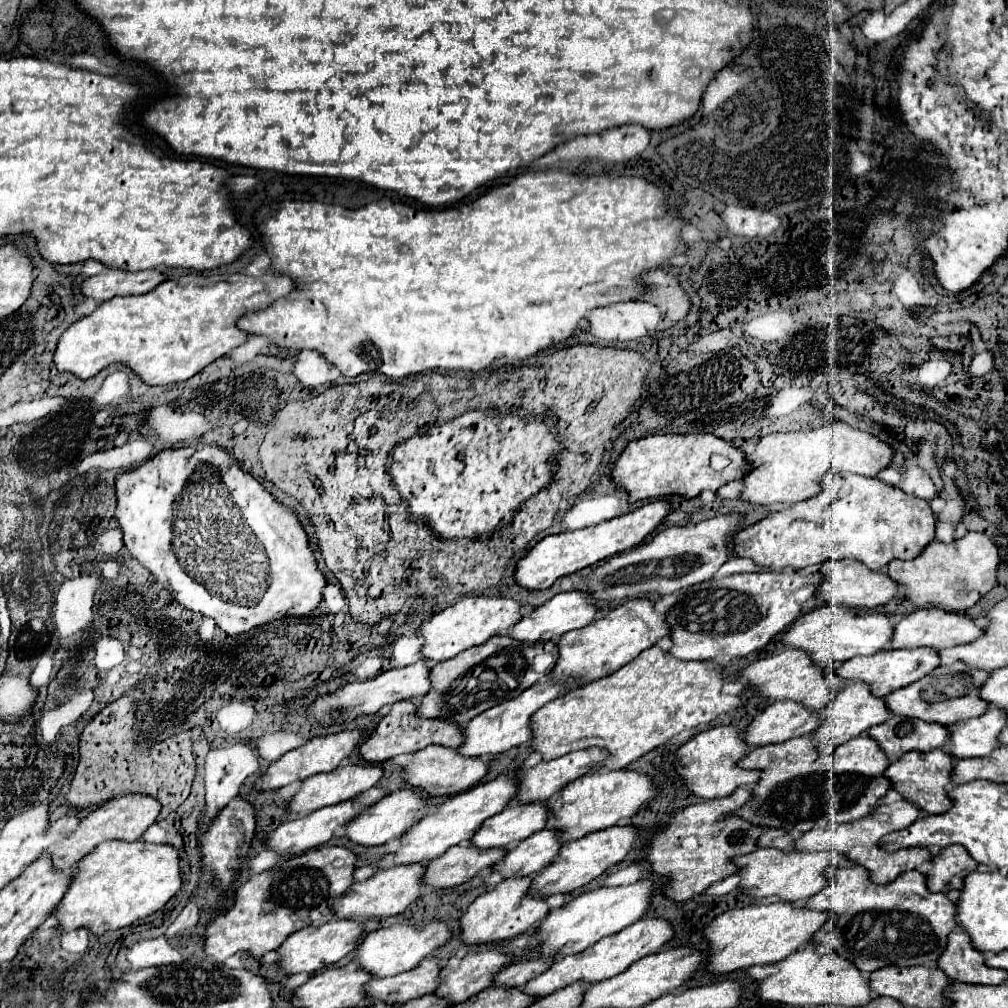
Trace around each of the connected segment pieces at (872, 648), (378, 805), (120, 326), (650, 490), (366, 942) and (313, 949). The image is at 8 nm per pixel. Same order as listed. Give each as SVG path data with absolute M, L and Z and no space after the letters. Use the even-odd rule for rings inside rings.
M821 606L809 614L799 616L787 632L781 636L781 644L789 648L805 650L811 662L821 666L831 666L833 662L845 662L853 656L871 656L887 646L893 634L893 624L885 614L871 610L847 610L839 606Z
M413 788L399 790L399 792L383 796L379 802L375 802L367 810L363 810L357 818L347 822L345 838L349 838L355 844L361 844L361 846L381 846L387 840L399 838L405 830L409 830L425 814L427 814L427 804L421 800L421 796Z
M103 270L85 278L81 284L83 296L103 304L61 334L53 354L55 368L87 380L111 364L133 362L125 366L149 386L189 380L207 364L225 356L249 338L235 324L239 314L261 310L277 298L287 296L293 288L293 282L287 276L273 272L259 278L245 274L187 274L163 280L165 276L157 270Z
M651 434L639 440L633 440L627 444L627 448L621 452L621 456L615 460L613 470L611 470L611 482L627 492L629 504L635 504L639 500L655 500L655 498L665 498L665 496L683 496L687 500L697 498L703 490L717 490L725 486L731 480L743 478L751 470L749 462L745 460L745 454L731 446L729 442L713 436L713 434ZM711 454L723 454L729 458L729 464L723 470L713 470L709 464Z
M439 920L425 924L425 926L395 924L395 926L389 926L389 928L379 928L379 930L369 932L363 938L361 946L357 946L355 962L363 972L371 974L373 978L395 976L395 974L401 974L405 970L415 968L427 954L431 954L441 944L445 944L449 940L449 936L451 936L449 926L445 922L439 922Z
M331 920L327 924L321 926L307 926L295 934L291 934L281 946L281 960L279 960L279 968L285 974L299 974L299 972L307 972L307 974L315 974L335 962L339 962L345 954L349 954L361 940L363 930L361 930L361 922L357 920Z

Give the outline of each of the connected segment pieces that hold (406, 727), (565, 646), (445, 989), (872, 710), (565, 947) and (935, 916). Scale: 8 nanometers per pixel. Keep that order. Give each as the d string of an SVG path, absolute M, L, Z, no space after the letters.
M405 700L397 702L391 706L391 710L381 718L381 722L375 726L375 730L369 732L369 736L359 744L359 756L369 762L369 764L379 764L385 762L397 754L407 754L407 752L417 752L423 750L429 744L439 744L447 748L459 748L463 742L461 728L453 722L445 720L427 720L415 716L415 700Z
M649 598L629 600L619 608L607 612L605 616L595 618L595 622L579 630L571 630L557 640L559 658L555 662L551 680L555 684L565 684L569 678L575 678L577 682L581 682L581 686L591 684L597 678L605 678L623 668L623 664L637 658L637 654L641 654L667 634L669 626L665 624L665 614L657 614Z
M497 950L469 952L463 958L451 956L447 966L441 970L439 986L433 990L437 998L449 1004L465 1002L491 986L493 976L509 962L509 954Z
M847 682L843 690L839 690L839 694L835 694L835 698L823 708L823 712L819 712L819 720L821 726L817 726L815 732L811 732L811 738L815 742L815 748L819 750L819 754L831 754L831 750L835 750L835 746L863 734L865 730L869 730L875 724L885 722L891 716L891 712L885 706L883 698L875 698L867 684L863 682Z
M639 880L629 886L615 886L615 888L597 888L591 892L585 892L577 896L575 900L551 908L549 914L543 918L543 922L537 926L537 948L543 950L547 948L549 956L569 956L569 954L579 954L581 950L593 946L605 936L617 934L623 928L635 924L637 920L643 918L649 906L649 898L653 890L659 890L661 886L655 884L653 880Z
M831 866L825 874L827 886L805 902L809 910L831 914L821 930L811 936L811 944L817 946L819 940L861 972L883 966L935 966L947 944L947 934L957 928L955 902L945 894L929 892L923 874L903 872L891 884L869 882L867 870L861 866Z

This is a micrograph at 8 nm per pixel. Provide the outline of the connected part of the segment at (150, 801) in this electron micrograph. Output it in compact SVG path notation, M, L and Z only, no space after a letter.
M129 794L129 796L109 800L109 802L101 804L95 812L89 812L85 818L81 818L77 830L71 832L65 840L51 844L45 850L45 854L53 858L53 866L57 870L69 870L79 862L79 858L87 856L97 844L101 844L105 840L135 842L137 838L141 838L141 834L157 820L159 808L161 808L161 804L155 798L141 796L141 794Z

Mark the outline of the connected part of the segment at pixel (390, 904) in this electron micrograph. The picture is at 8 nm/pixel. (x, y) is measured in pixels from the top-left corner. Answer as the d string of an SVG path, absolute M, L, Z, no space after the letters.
M407 864L407 866L393 866L389 870L381 870L365 882L355 882L349 890L331 902L333 912L337 918L381 918L381 916L395 916L403 912L409 904L413 904L421 894L421 876L423 864Z

